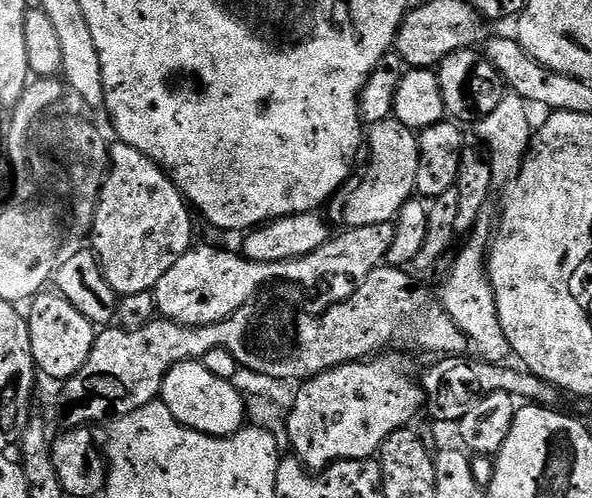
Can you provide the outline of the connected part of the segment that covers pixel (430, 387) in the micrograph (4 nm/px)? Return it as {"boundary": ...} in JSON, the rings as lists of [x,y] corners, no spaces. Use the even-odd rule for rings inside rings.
{"boundary":[[[444,357],[425,373],[424,379],[422,375],[422,386],[424,389],[424,397],[426,400],[426,411],[429,411],[434,418],[440,423],[459,424],[462,417],[466,417],[468,408],[476,403],[482,397],[490,397],[490,393],[506,393],[511,395],[513,400],[527,401],[532,405],[552,405],[555,404],[557,388],[551,383],[547,383],[545,379],[540,379],[535,373],[525,369],[523,366],[508,367],[504,363],[488,363],[485,359],[479,357]]]}

